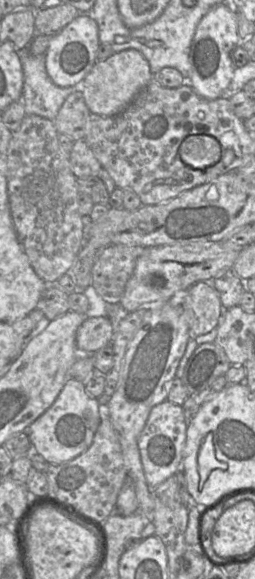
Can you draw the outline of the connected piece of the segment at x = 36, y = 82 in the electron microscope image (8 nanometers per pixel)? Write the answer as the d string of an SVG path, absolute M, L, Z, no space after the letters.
M27 47L18 55L24 74L22 103L26 115L54 121L66 98L79 86L59 87L54 84L46 71L45 54L31 55Z

